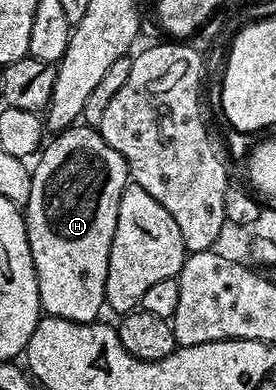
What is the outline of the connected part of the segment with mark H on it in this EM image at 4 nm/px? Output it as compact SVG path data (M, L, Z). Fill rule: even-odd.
M86 124L69 126L54 137L42 147L37 158L39 163L31 170L29 200L25 207L27 239L39 281L39 304L44 315L74 322L93 322L100 317L99 309L105 306L109 252L117 228L121 192L129 181L129 167L116 150L105 144L98 129Z

